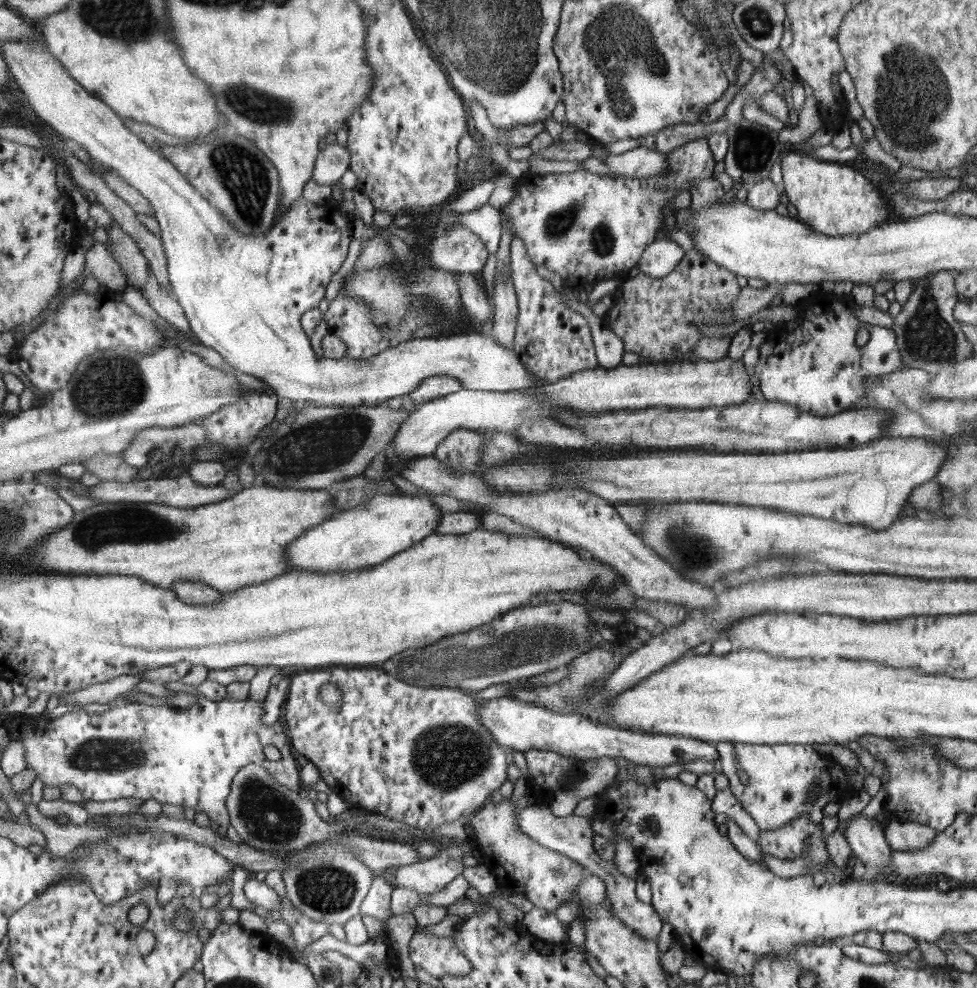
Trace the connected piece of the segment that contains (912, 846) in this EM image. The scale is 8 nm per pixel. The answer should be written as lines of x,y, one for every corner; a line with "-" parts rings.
887,820
882,824
886,840
893,850
906,852
907,850
922,850
928,848
939,833
937,830
914,820

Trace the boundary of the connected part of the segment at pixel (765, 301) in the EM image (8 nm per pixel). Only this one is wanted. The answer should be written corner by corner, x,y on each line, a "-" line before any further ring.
773,283
762,290
756,290
754,287
747,285
742,288
742,293
737,300
732,300
733,315
736,321
748,319
752,314
757,313
763,308
770,307
774,300
782,295
783,285

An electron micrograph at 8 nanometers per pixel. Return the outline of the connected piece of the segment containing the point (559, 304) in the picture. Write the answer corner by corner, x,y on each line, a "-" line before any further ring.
522,239
511,240
510,256
511,279
520,306
513,350
520,357
521,363
537,380
546,383
558,382
578,371
600,368
586,317
567,307
562,300
563,294
557,292
550,281
536,273
536,265
528,256

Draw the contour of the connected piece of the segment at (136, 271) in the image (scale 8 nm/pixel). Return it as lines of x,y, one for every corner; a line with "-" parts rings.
115,221
114,227
108,228
106,233
107,250
120,265
122,274
126,276
127,285
140,291
148,280
149,268
149,261
146,260
141,247
124,229
118,227

